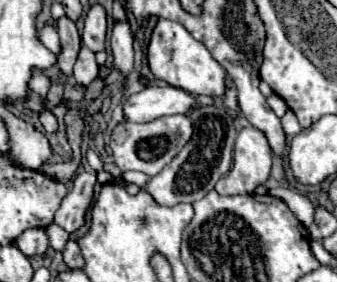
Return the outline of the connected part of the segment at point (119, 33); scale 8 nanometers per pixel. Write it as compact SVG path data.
M116 22L112 30L112 58L116 70L126 80L134 70L134 50L132 50L132 32L128 22Z

